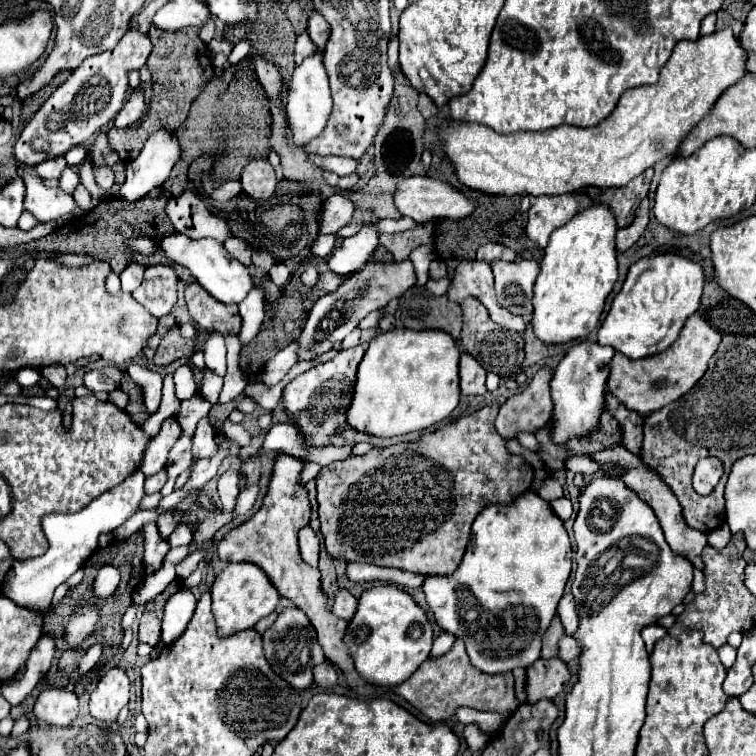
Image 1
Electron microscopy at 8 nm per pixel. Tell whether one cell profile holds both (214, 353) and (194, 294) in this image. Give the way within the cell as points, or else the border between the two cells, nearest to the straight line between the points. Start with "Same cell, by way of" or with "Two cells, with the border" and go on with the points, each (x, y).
Two cells, with the border (202, 350), (202, 348), (204, 348), (206, 336), (209, 336), (210, 332), (217, 332), (224, 336)

